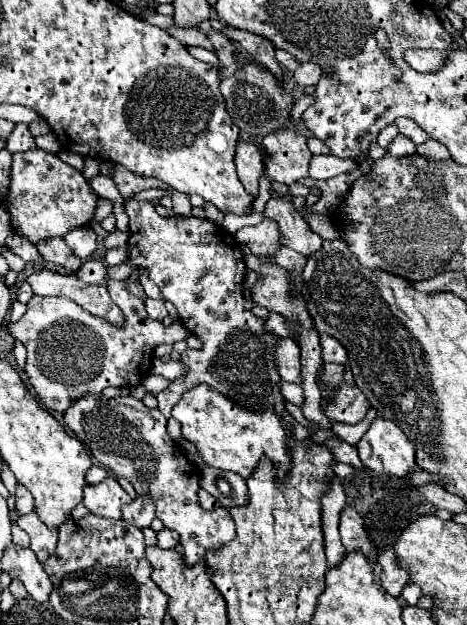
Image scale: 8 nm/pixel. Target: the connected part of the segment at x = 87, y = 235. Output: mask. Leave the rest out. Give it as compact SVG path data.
M77 228L75 232L69 232L63 240L71 246L71 252L79 260L89 258L97 248L97 234L91 228Z

